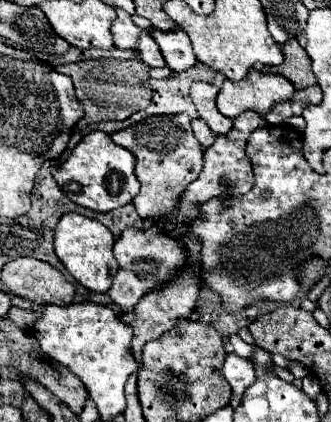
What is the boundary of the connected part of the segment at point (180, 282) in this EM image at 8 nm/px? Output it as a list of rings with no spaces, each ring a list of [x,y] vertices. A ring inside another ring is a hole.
[[[193,235],[185,237],[187,243],[187,251],[189,251],[189,265],[185,271],[181,271],[179,277],[175,277],[171,283],[163,285],[157,291],[147,293],[137,305],[133,313],[123,313],[121,315],[121,323],[127,323],[133,327],[133,341],[131,341],[131,353],[135,357],[135,361],[141,363],[141,349],[147,341],[151,339],[159,339],[163,333],[171,331],[173,325],[177,323],[177,319],[187,319],[191,315],[191,311],[195,309],[195,301],[199,297],[199,281],[197,281],[197,273],[199,273],[199,239],[195,239]]]

